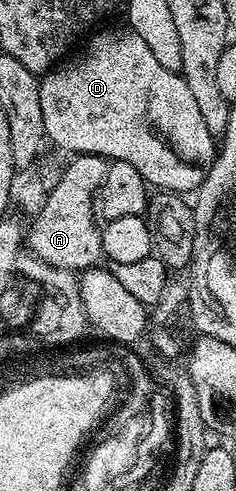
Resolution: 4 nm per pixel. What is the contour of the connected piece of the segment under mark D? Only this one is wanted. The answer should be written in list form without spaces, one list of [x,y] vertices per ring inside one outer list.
[[[127,26],[97,33],[79,56],[68,60],[48,70],[39,83],[48,141],[68,154],[97,154],[111,162],[132,164],[148,185],[162,191],[198,191],[215,161],[217,144],[183,76],[162,67],[145,40]]]

